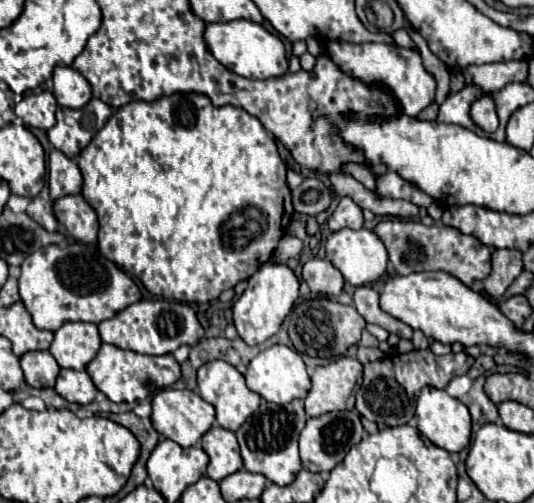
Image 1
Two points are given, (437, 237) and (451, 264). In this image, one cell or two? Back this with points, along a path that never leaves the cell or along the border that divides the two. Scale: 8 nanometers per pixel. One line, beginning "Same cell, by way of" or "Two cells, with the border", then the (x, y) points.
Same cell, by way of (448, 251)

